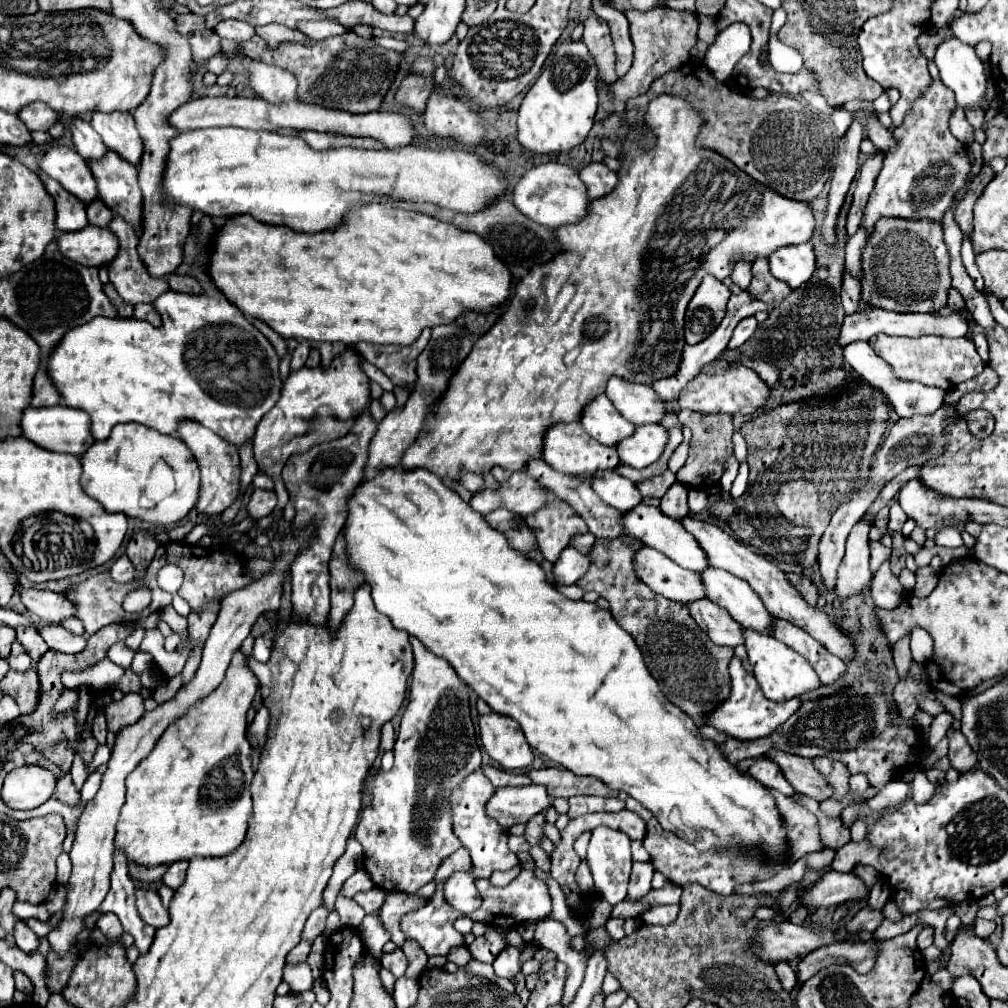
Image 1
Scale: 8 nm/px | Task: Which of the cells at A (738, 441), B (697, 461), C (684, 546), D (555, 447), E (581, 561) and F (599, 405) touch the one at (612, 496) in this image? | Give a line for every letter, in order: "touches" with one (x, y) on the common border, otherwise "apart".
A: apart
B: apart
C: touches (632, 508)
D: touches (604, 470)
E: apart
F: apart

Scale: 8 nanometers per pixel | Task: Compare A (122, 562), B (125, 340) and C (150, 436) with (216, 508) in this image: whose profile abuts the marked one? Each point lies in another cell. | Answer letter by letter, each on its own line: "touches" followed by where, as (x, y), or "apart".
A: apart
B: touches (209, 430)
C: touches (197, 464)

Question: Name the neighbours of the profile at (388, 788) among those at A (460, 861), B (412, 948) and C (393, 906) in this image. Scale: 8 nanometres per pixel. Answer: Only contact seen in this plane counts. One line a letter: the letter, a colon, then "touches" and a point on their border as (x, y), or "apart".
A: touches (445, 858)
B: apart
C: touches (402, 892)

